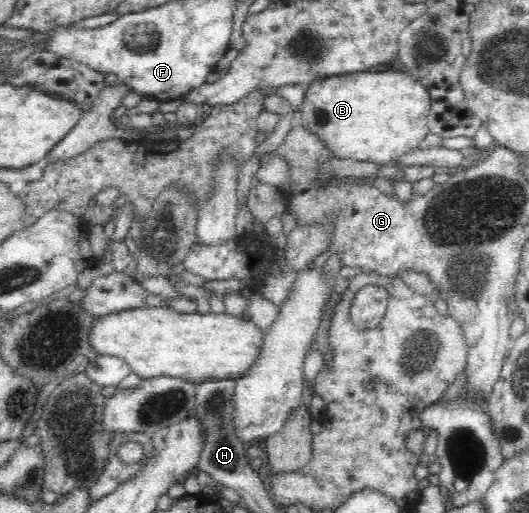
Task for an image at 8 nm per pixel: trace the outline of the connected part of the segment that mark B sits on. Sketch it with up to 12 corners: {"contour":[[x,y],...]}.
{"contour":[[402,70],[306,87],[298,121],[331,157],[394,164],[431,96]]}

